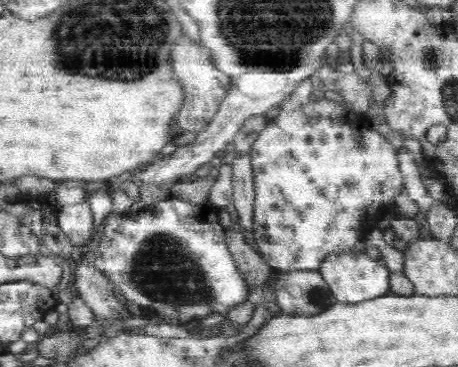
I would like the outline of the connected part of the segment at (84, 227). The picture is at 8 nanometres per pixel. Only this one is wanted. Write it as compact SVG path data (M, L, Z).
M86 198L72 204L58 204L57 222L73 245L84 246L94 231L94 214Z

